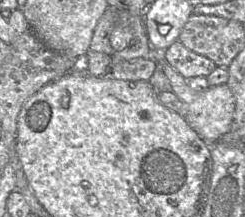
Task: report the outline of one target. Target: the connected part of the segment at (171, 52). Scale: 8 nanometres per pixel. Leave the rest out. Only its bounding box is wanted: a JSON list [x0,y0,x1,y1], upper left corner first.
[162,40,217,79]

